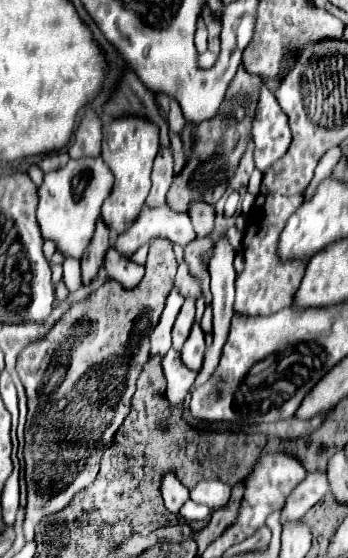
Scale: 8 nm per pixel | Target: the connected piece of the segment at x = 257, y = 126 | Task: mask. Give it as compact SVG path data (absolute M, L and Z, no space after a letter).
M260 88L252 138L256 144L254 160L260 172L266 172L280 156L284 156L292 142L288 116L268 88Z

